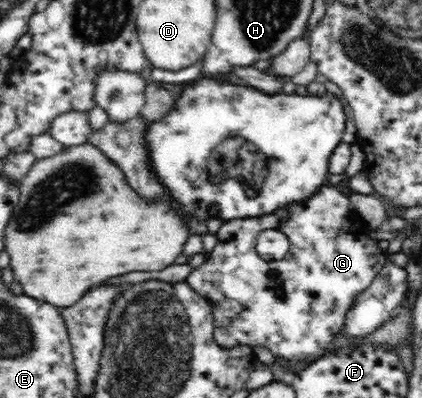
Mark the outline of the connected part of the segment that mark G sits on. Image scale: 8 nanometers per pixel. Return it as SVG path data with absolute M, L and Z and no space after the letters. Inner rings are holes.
M327 184L323 185L319 191L311 196L307 202L294 203L292 206L281 208L279 211L273 212L271 215L263 215L257 217L249 217L248 219L233 219L227 224L222 224L221 228L218 228L216 232L218 243L215 245L215 250L211 252L211 264L215 266L199 266L189 278L189 287L193 287L193 291L201 294L203 298L213 298L215 300L215 308L213 308L214 325L216 332L214 333L215 342L221 347L236 347L241 346L265 346L275 356L284 356L289 360L309 360L311 357L321 357L322 353L326 352L326 346L329 346L334 341L335 334L342 331L345 316L349 312L353 304L360 295L373 284L373 280L377 277L377 274L381 272L381 268L386 264L386 253L377 246L378 242L369 238L369 230L365 224L359 222L359 218L353 214L351 210L351 201L349 197L343 192L335 189L335 187ZM264 230L277 230L287 235L290 242L288 254L285 259L279 261L279 263L269 263L257 254L256 242L257 237Z

